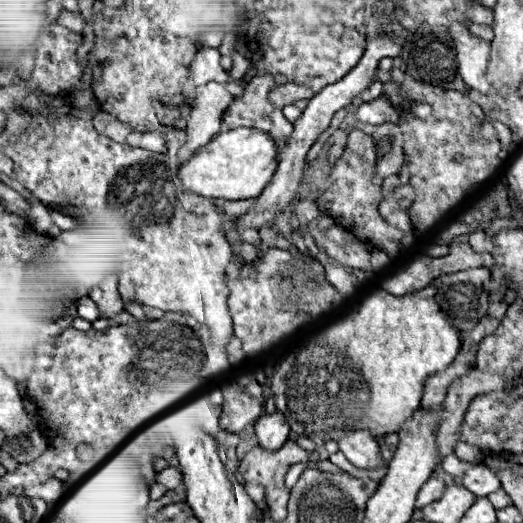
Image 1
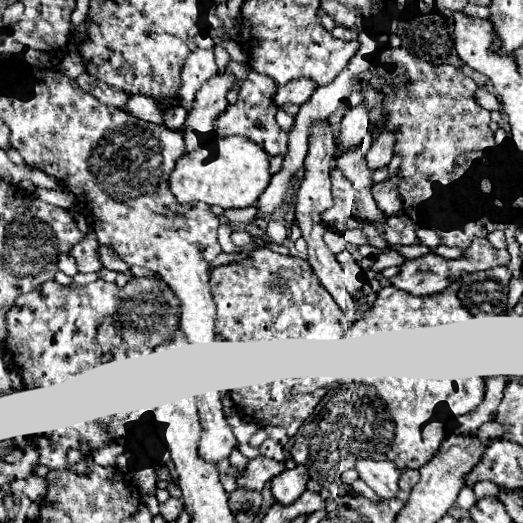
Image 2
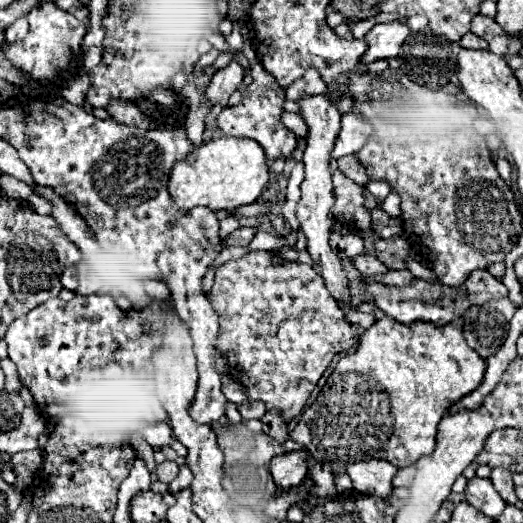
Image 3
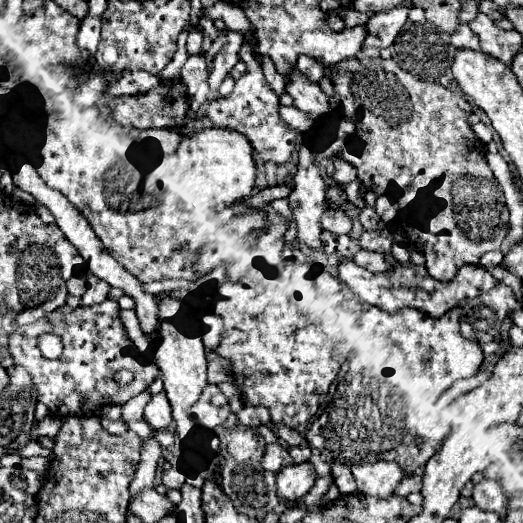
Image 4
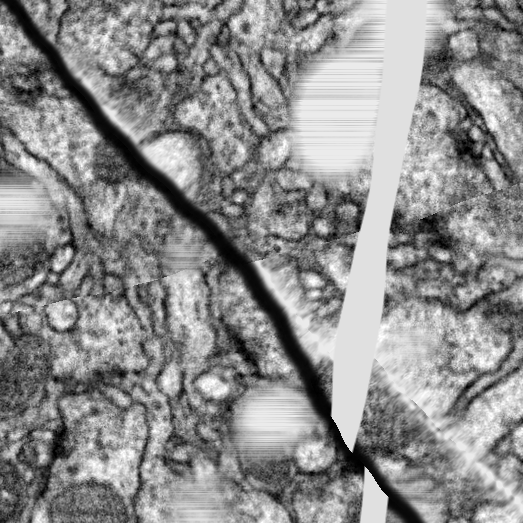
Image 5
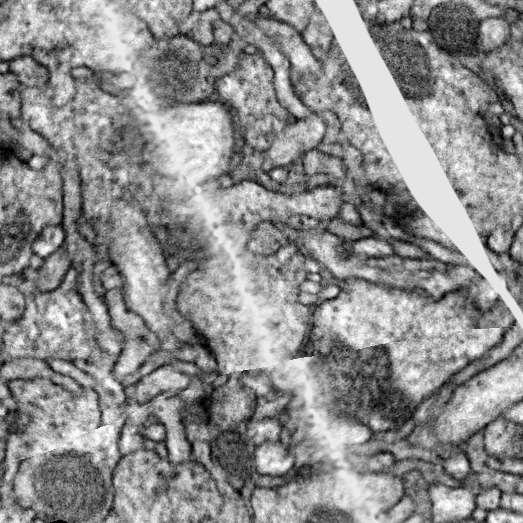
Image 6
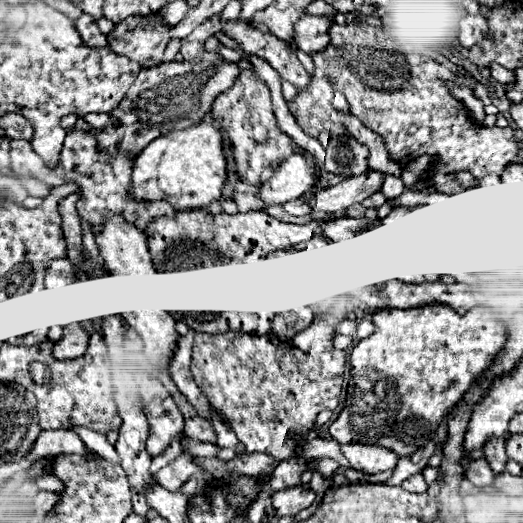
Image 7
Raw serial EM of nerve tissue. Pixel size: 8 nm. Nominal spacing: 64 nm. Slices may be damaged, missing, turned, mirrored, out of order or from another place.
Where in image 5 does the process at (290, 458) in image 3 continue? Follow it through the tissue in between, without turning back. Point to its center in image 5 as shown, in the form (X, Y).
(312, 455)

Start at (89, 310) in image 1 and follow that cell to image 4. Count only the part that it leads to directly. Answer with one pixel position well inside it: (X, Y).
(76, 286)

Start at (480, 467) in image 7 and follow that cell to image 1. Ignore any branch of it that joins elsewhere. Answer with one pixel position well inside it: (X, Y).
(482, 481)

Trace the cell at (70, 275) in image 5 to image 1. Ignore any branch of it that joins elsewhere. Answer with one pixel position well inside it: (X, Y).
(108, 298)

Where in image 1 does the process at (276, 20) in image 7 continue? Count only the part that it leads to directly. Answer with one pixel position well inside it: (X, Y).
(283, 32)

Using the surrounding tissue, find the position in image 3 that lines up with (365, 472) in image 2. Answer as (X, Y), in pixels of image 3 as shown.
(363, 478)

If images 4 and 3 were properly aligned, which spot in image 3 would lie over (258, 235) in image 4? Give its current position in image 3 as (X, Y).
(267, 241)

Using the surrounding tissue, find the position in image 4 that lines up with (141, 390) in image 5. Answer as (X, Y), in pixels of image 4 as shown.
(131, 417)

